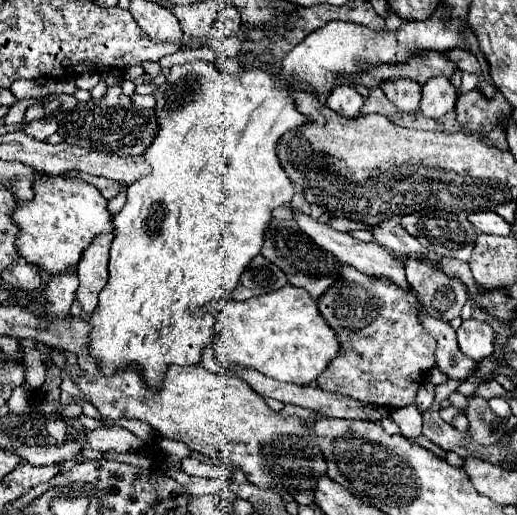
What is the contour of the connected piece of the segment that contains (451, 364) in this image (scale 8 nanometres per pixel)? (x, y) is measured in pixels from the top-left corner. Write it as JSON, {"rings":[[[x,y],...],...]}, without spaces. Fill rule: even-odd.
{"rings":[[[419,306],[419,312],[421,312],[421,324],[437,340],[435,358],[437,358],[437,366],[441,368],[441,372],[445,372],[451,380],[459,380],[459,382],[465,380],[467,376],[471,376],[473,370],[477,368],[477,362],[471,362],[471,358],[467,358],[459,350],[455,330],[445,320],[437,320],[437,318],[427,316],[421,306]]]}

